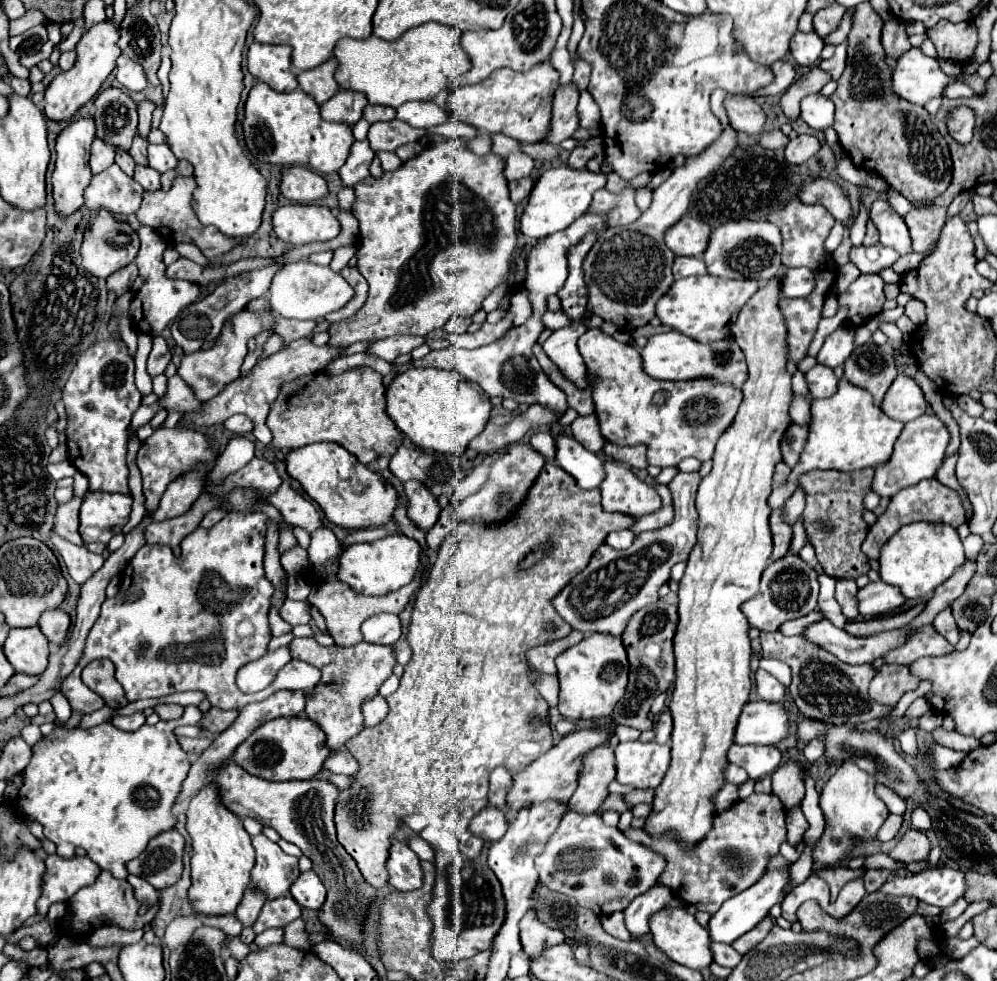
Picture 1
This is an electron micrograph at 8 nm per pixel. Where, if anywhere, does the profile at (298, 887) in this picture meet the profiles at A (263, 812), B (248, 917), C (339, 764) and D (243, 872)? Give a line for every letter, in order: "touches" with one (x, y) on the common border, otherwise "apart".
A: touches (322, 884)
B: apart
C: apart
D: apart

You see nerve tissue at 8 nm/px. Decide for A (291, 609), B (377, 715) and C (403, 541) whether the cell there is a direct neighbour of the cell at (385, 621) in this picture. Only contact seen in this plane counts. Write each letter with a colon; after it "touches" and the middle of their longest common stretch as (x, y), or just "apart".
A: apart
B: apart
C: apart

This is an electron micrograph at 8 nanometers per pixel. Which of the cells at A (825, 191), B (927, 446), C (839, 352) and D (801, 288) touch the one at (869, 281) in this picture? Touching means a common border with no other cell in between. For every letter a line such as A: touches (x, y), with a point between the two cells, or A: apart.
A: apart
B: apart
C: touches (848, 327)
D: apart

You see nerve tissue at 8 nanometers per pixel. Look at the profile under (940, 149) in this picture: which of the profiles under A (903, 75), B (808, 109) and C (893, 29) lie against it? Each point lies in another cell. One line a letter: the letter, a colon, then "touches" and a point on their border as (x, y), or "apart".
A: touches (901, 96)
B: touches (833, 110)
C: touches (881, 39)

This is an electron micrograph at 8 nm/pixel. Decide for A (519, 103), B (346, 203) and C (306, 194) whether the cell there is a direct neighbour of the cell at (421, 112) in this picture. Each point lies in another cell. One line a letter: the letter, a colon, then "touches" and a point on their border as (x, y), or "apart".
A: touches (445, 109)
B: apart
C: apart

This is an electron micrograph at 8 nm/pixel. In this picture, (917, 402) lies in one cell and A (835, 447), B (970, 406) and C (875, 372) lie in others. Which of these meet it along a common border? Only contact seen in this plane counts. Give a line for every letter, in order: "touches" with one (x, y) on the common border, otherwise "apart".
A: touches (890, 416)
B: apart
C: touches (888, 389)

